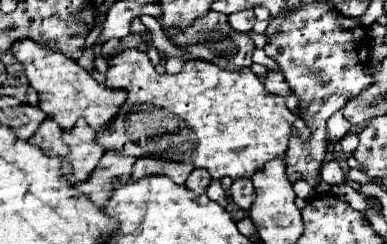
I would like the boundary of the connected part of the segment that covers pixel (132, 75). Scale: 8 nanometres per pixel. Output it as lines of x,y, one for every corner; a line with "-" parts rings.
125,49
107,57
107,63
105,85
125,89
127,101
165,107
183,119
187,127
201,127
201,133
197,133
199,147
191,153
191,163
207,169
213,179
225,175
231,179
251,177
267,161
287,151
291,127
297,127
303,139
309,137
307,125
287,109
283,97
267,93
261,79
251,69
225,71
207,61
185,61
181,73
159,75
147,53
139,49

